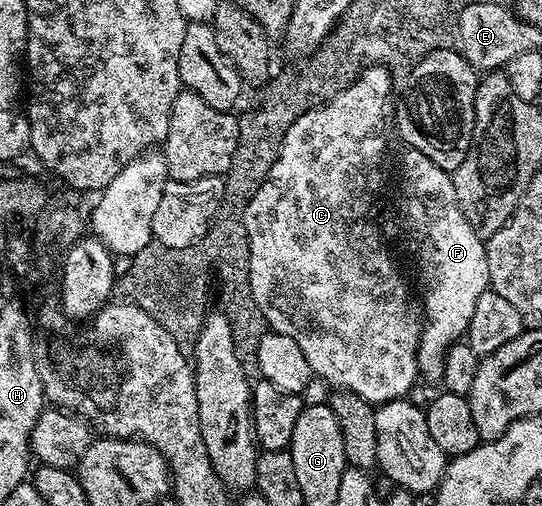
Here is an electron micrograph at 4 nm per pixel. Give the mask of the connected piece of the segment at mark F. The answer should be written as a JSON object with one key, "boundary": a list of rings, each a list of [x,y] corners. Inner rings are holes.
{"boundary":[[[412,149],[401,155],[401,219],[413,238],[421,279],[425,282],[421,350],[417,356],[417,374],[426,384],[442,382],[445,352],[469,330],[475,301],[490,290],[485,240],[467,225],[450,172],[439,169],[435,161]]]}

